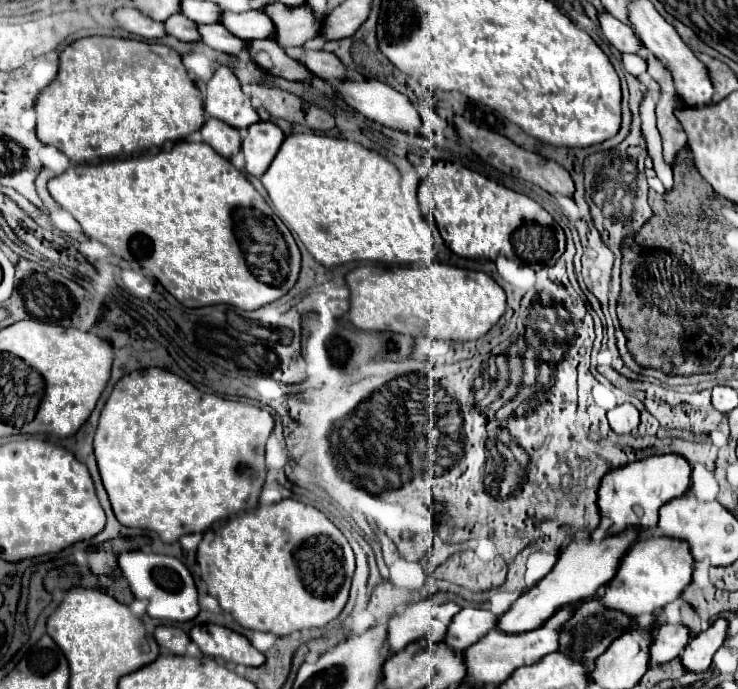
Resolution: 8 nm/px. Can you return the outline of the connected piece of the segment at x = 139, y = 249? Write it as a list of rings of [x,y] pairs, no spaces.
[[[180,142],[172,150],[159,151],[152,156],[128,157],[126,159],[117,159],[116,161],[104,162],[104,164],[78,164],[70,166],[62,176],[56,176],[48,182],[48,190],[52,198],[68,210],[82,226],[84,234],[88,238],[94,238],[108,246],[116,256],[136,262],[140,268],[148,270],[178,302],[182,302],[186,308],[200,308],[200,306],[212,306],[212,304],[228,304],[240,310],[258,310],[278,298],[282,298],[298,280],[300,274],[300,250],[290,234],[290,230],[284,226],[284,222],[272,214],[272,208],[268,202],[256,192],[256,188],[244,178],[242,172],[238,172],[230,160],[222,158],[212,150],[212,146],[204,142]]]

